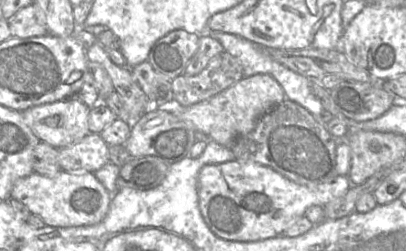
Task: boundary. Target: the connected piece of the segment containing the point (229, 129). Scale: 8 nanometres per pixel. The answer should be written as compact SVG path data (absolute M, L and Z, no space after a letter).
M256 74L243 77L234 85L217 95L190 106L182 106L175 100L166 104L157 104L157 110L173 112L184 121L191 122L202 134L220 145L229 147L239 136L251 132L260 116L286 99L281 85L268 74Z

